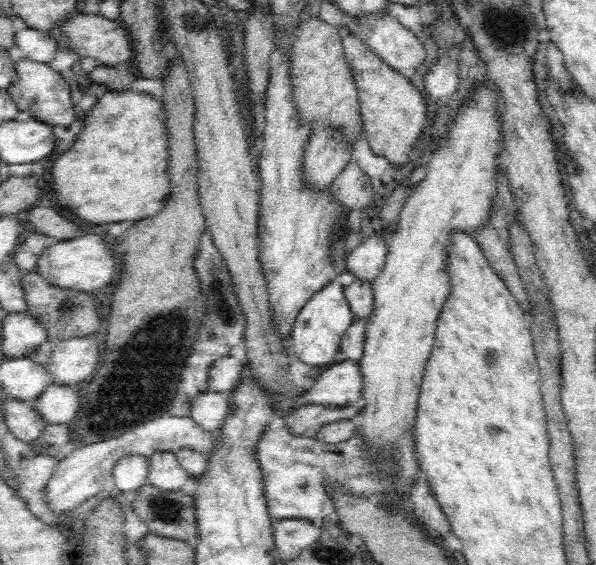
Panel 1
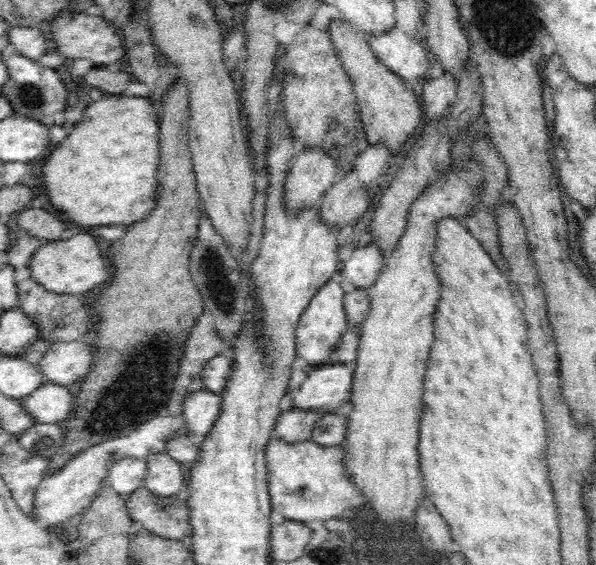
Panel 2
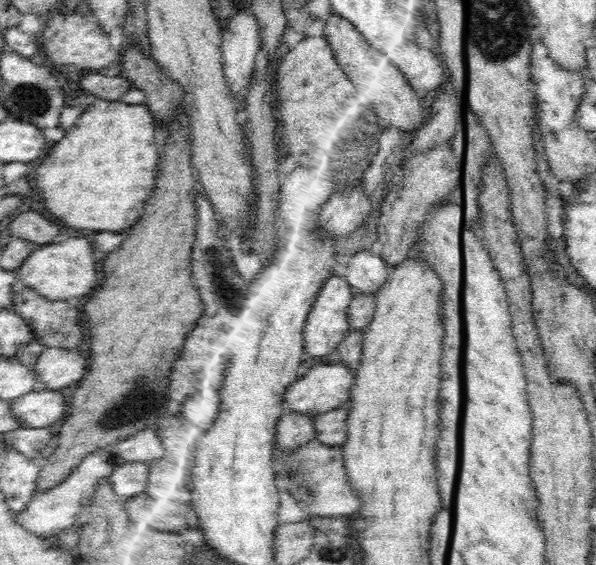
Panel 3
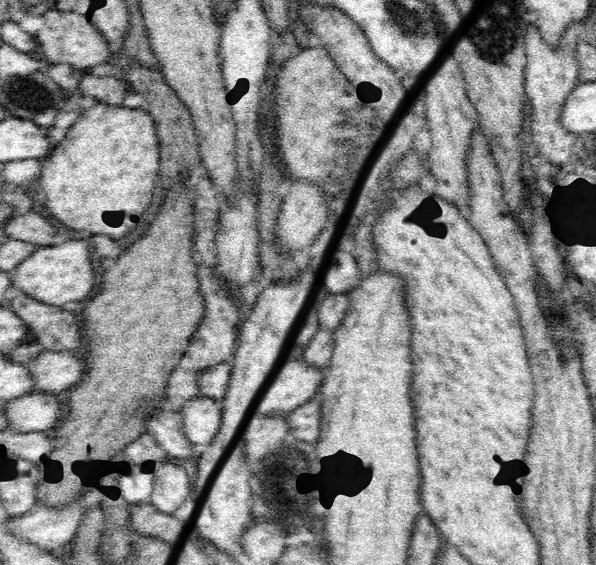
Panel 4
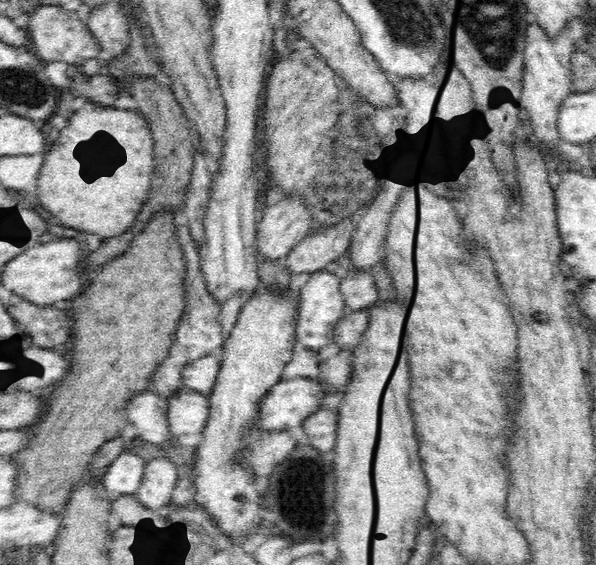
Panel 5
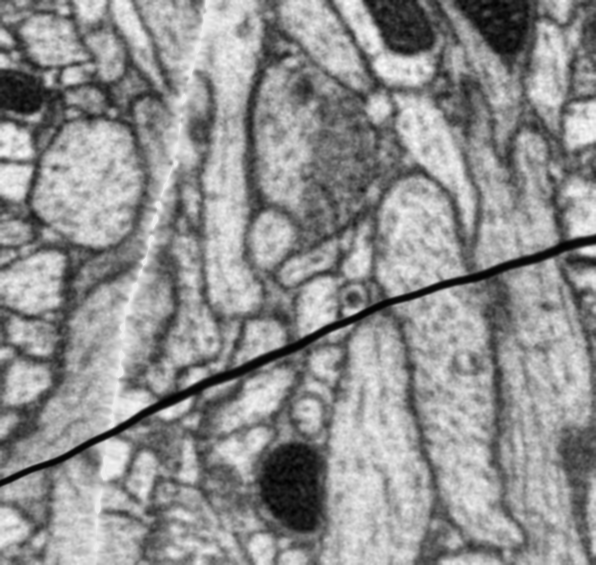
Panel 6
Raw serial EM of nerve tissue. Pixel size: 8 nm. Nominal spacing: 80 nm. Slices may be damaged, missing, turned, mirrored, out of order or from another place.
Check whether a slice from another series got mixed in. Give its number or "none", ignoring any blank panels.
none

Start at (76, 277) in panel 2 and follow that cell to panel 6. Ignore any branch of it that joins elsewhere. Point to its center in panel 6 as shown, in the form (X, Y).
(38, 285)

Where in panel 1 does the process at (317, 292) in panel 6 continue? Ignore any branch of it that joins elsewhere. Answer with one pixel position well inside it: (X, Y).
(322, 324)

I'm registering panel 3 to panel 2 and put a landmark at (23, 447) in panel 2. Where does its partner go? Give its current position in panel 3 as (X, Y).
(25, 451)

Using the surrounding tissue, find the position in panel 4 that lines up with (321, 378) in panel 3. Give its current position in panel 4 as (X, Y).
(298, 372)

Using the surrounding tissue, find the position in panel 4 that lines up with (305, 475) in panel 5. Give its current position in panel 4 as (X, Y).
(287, 467)

